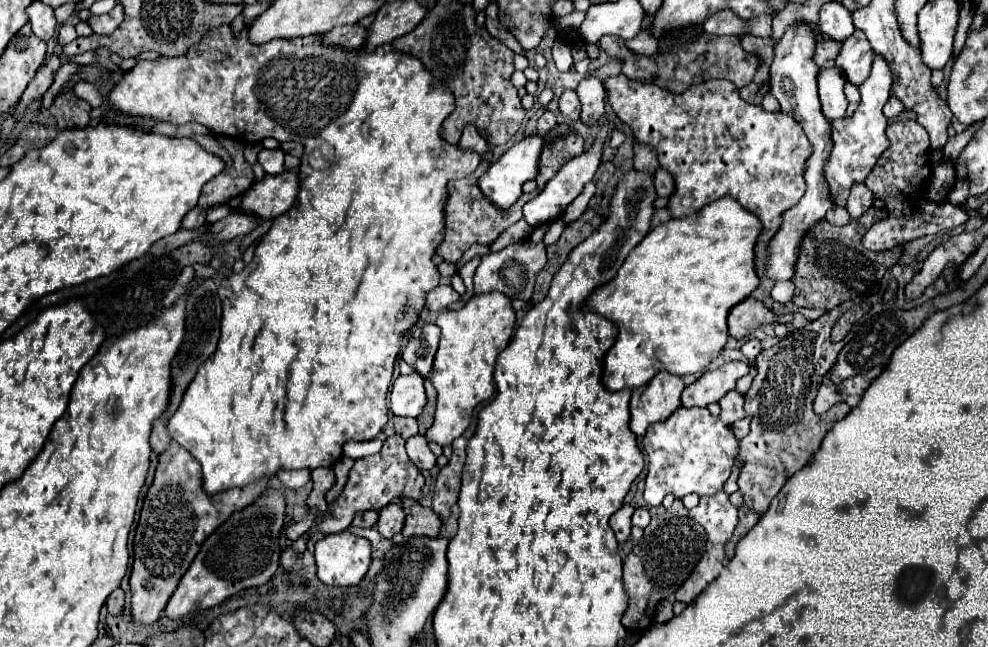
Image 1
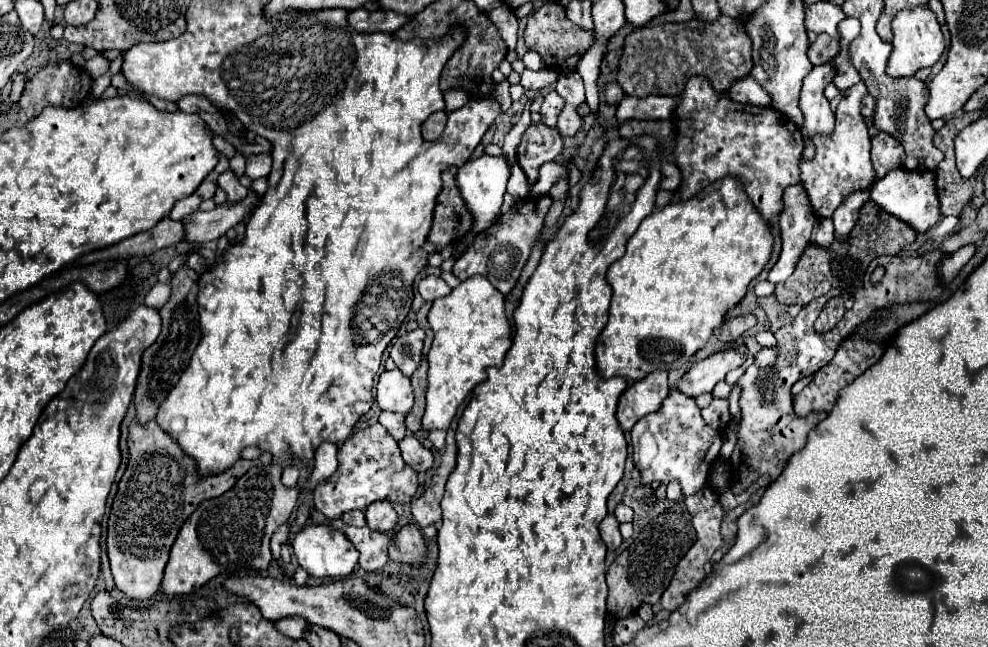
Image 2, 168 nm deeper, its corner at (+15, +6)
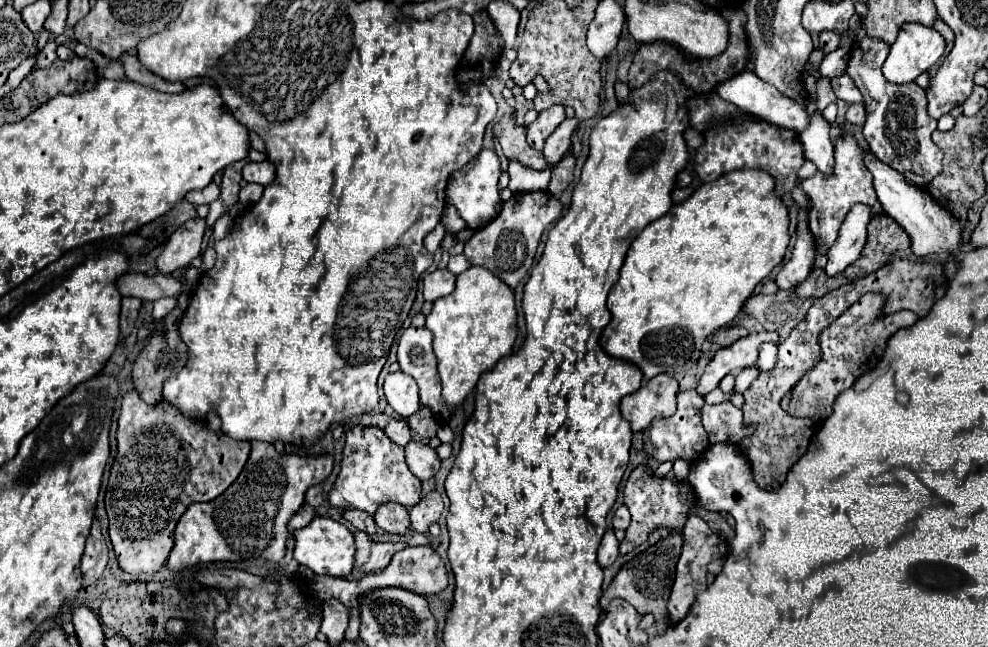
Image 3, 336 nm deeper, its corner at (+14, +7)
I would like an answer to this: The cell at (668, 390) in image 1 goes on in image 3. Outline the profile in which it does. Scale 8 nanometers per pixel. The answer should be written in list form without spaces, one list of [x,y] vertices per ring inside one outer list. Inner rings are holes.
[[[654,376],[654,380],[646,380],[634,394],[624,396],[620,410],[622,416],[630,422],[632,432],[648,428],[648,424],[656,416],[672,416],[676,412],[676,392],[678,392],[678,382],[672,376]]]

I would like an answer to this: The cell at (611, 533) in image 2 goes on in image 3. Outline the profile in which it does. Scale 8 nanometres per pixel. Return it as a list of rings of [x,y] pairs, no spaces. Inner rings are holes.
[[[608,528],[602,542],[600,542],[600,548],[598,548],[598,564],[602,568],[610,566],[618,558],[618,546],[620,546],[620,542],[614,536],[614,528]]]

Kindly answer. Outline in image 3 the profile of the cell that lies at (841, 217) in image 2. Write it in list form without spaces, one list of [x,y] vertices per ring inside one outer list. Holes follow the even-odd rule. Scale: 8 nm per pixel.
[[[854,204],[842,222],[836,242],[828,250],[828,264],[824,268],[828,276],[840,274],[860,256],[866,244],[868,224],[870,224],[870,206]]]

